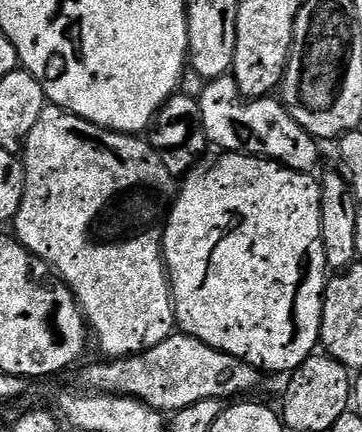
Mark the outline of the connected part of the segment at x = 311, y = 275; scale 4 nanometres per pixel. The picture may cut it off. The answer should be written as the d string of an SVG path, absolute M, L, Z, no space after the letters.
M228 152L220 155L220 157L220 160L213 161L204 172L199 172L196 176L193 176L194 174L188 175L186 179L183 180L188 179L184 182L183 189L177 192L177 195L174 197L169 209L167 225L163 228L163 265L167 267L167 278L171 281L171 300L175 303L175 322L178 331L182 333L182 335L192 336L201 342L205 342L209 346L213 346L217 350L221 350L225 354L241 358L245 362L252 364L253 367L262 370L264 373L285 372L285 374L291 374L295 369L305 363L316 349L320 347L319 331L321 330L321 314L323 313L323 291L326 290L329 279L329 269L327 259L325 258L325 246L321 242L321 198L323 195L319 189L320 181L316 179L314 175L287 168L284 164L276 162L276 160L264 160L261 156L245 156L242 152Z

